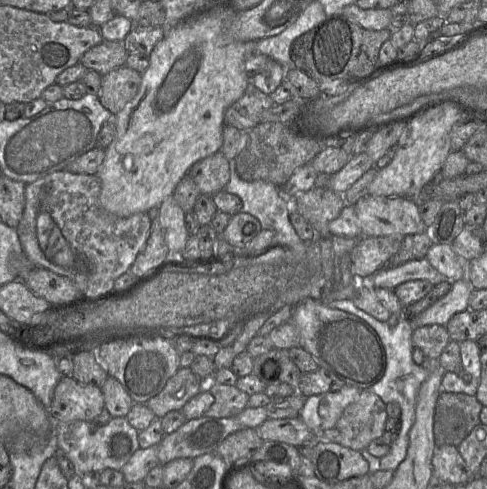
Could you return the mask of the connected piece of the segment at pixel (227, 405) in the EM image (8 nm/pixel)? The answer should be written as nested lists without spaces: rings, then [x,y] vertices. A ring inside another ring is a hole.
[[[215,381],[206,383],[205,388],[214,396],[214,403],[203,416],[213,418],[236,417],[247,406],[250,395],[236,386],[222,385]]]

